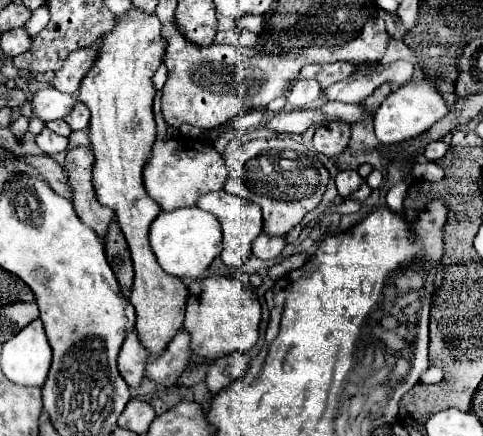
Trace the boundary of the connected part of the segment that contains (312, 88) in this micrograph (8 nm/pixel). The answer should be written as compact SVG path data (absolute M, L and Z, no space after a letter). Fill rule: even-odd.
M299 79L293 89L289 91L289 103L293 107L307 107L311 105L313 101L317 101L321 95L321 87L317 81L311 81L311 79Z

